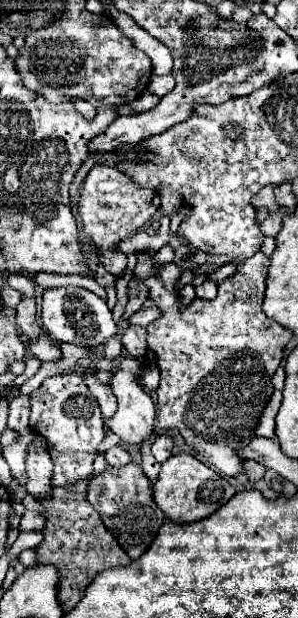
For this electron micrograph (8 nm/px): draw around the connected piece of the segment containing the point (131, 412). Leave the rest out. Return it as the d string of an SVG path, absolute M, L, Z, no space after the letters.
M122 355L118 361L118 367L110 379L110 389L118 399L118 411L116 415L110 419L110 423L106 423L122 441L134 445L134 443L142 443L152 431L154 431L154 421L156 421L156 409L152 403L152 397L142 389L142 385L138 383L142 373L142 365L140 361L134 361L134 357L130 355Z

